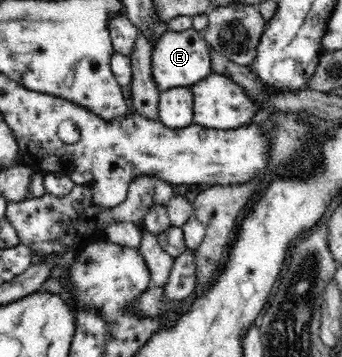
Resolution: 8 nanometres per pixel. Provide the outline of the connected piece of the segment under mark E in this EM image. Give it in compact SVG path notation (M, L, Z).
M193 27L182 31L182 33L166 31L158 39L158 43L154 45L152 53L153 77L157 87L160 88L160 91L174 87L192 87L213 75L214 67L210 57L211 50L204 34L196 31Z

